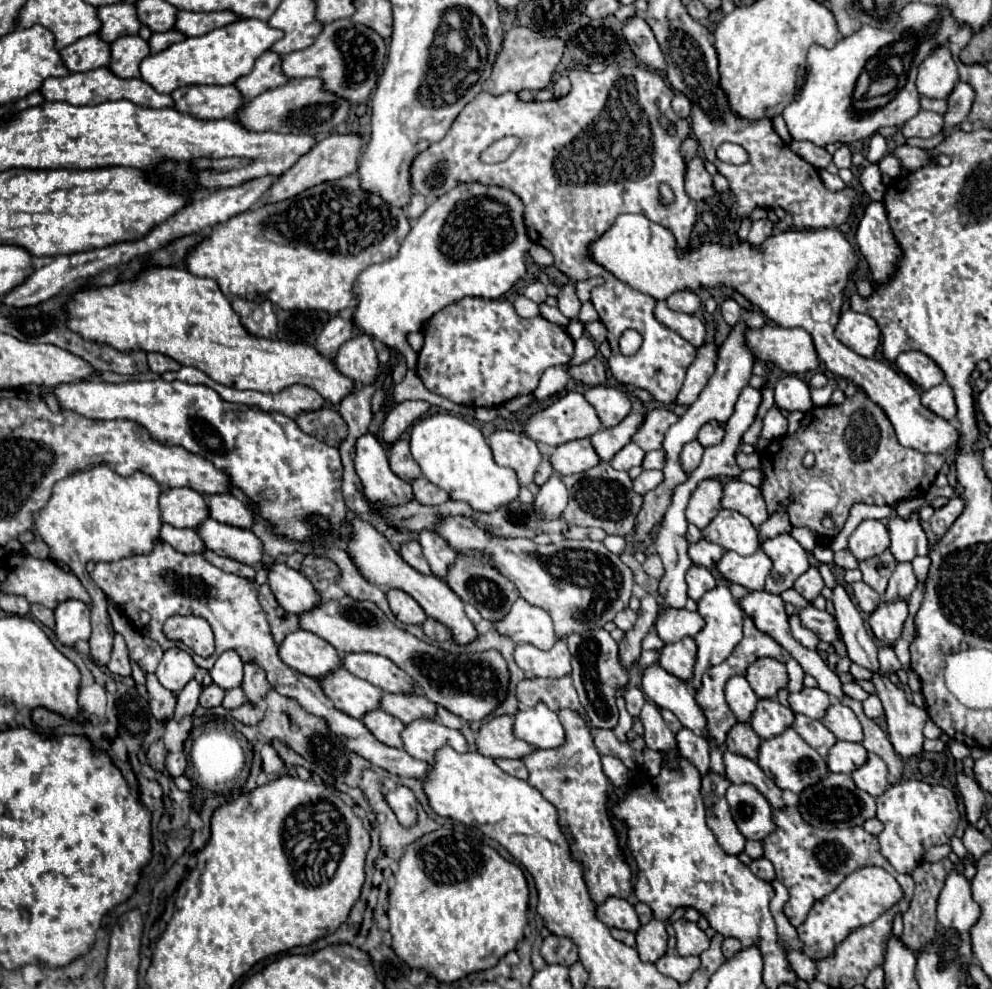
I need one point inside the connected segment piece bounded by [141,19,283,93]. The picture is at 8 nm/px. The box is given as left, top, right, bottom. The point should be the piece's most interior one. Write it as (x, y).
(219, 58)

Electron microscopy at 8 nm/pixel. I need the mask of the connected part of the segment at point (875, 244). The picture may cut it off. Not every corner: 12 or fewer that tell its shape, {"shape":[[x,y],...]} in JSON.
{"shape":[[869,203],[855,231],[873,281],[895,271],[899,245],[883,203]]}

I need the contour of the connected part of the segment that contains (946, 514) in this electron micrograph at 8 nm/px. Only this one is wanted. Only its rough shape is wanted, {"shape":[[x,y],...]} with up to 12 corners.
{"shape":[[951,497],[945,507],[935,509],[931,529],[937,537],[963,513],[965,501]]}

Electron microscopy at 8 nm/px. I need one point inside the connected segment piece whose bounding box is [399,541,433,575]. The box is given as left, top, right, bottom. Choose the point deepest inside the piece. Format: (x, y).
(411, 552)

